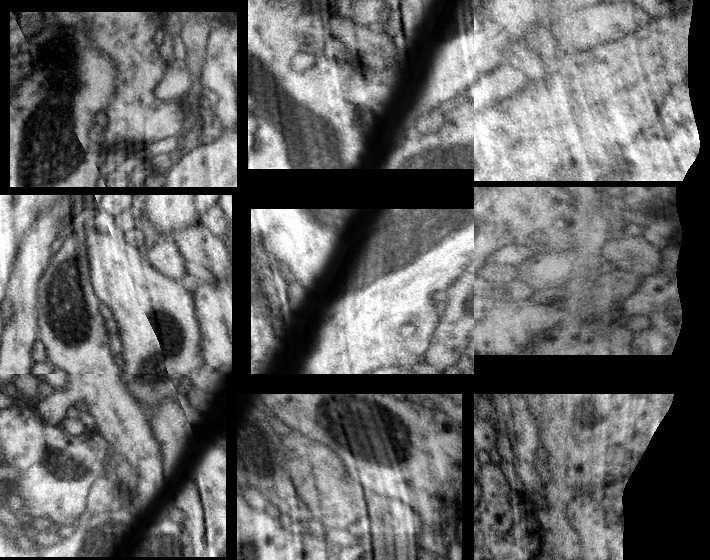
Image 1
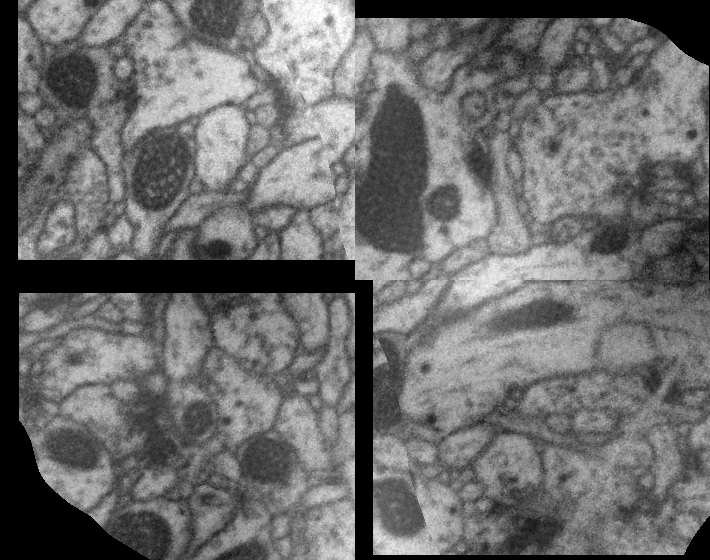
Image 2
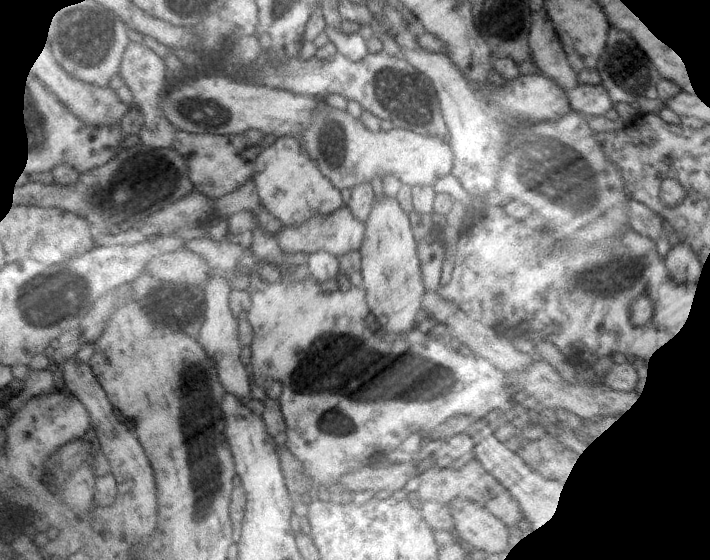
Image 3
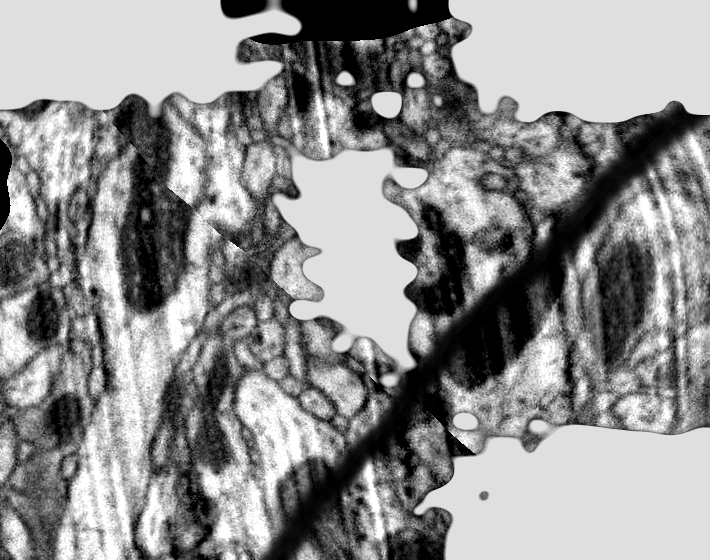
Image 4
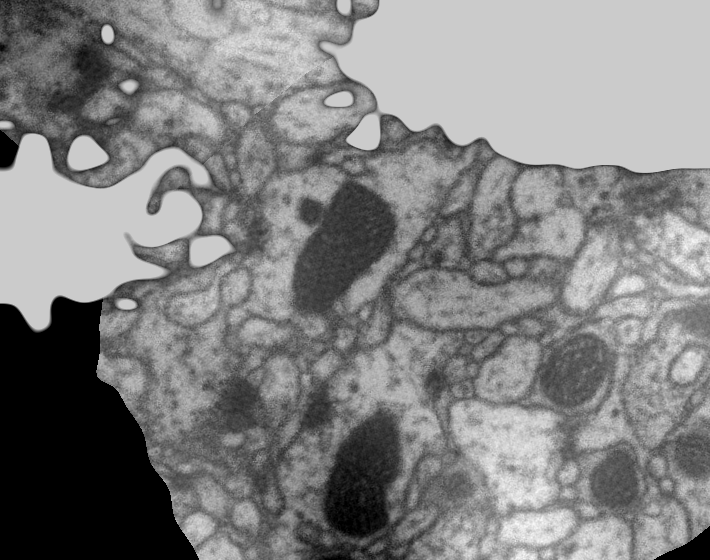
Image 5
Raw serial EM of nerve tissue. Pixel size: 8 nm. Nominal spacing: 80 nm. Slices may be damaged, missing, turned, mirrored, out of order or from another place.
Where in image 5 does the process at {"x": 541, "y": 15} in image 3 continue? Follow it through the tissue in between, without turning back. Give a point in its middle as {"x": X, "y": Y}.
{"x": 539, "y": 529}

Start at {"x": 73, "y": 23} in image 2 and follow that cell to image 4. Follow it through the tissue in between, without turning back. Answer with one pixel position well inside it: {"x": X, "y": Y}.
{"x": 21, "y": 326}

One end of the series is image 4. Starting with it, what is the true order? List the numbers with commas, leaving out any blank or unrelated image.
4, 1, 3, 2, 5

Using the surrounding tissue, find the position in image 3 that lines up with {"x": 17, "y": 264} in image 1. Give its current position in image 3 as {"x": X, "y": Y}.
{"x": 453, "y": 84}

